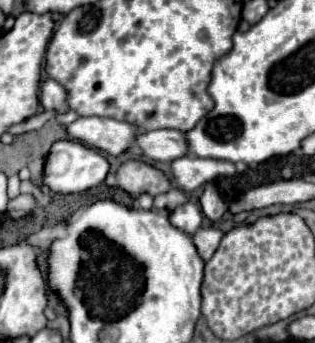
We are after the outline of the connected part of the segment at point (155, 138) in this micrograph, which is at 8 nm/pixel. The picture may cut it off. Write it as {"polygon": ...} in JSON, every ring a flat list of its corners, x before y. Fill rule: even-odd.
{"polygon":[[158,129,140,133,136,145,142,147,144,155,154,161,176,161,176,157,188,155,188,141,184,141,182,131,174,129]]}

